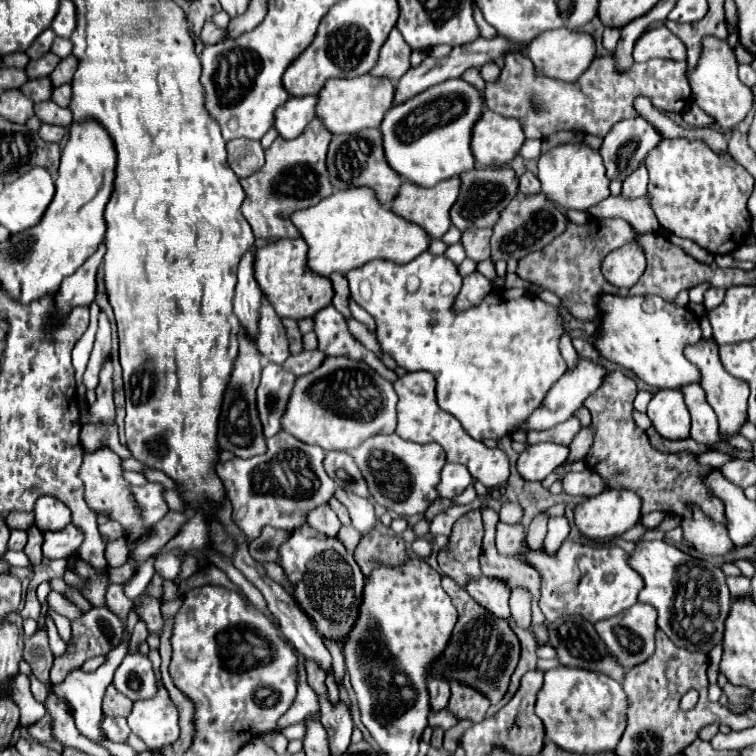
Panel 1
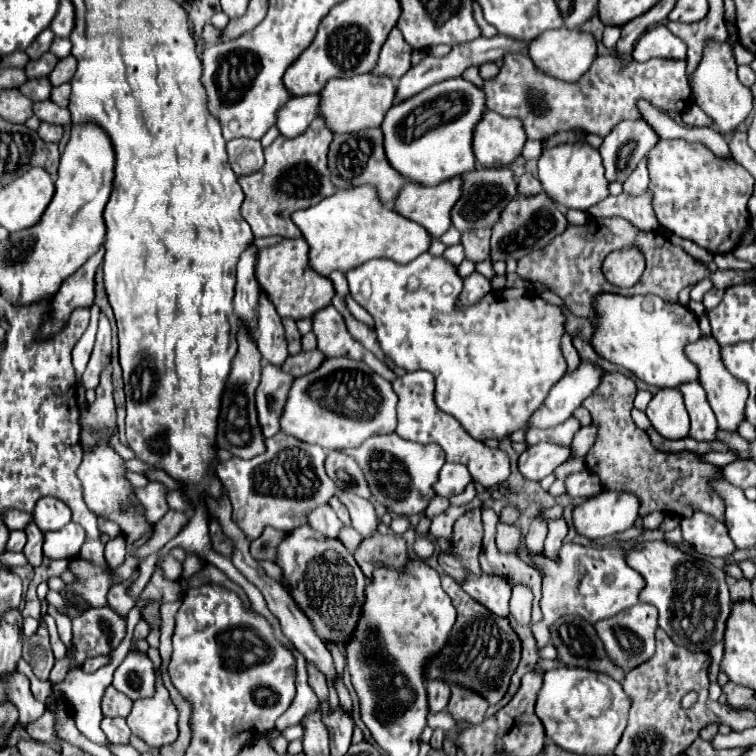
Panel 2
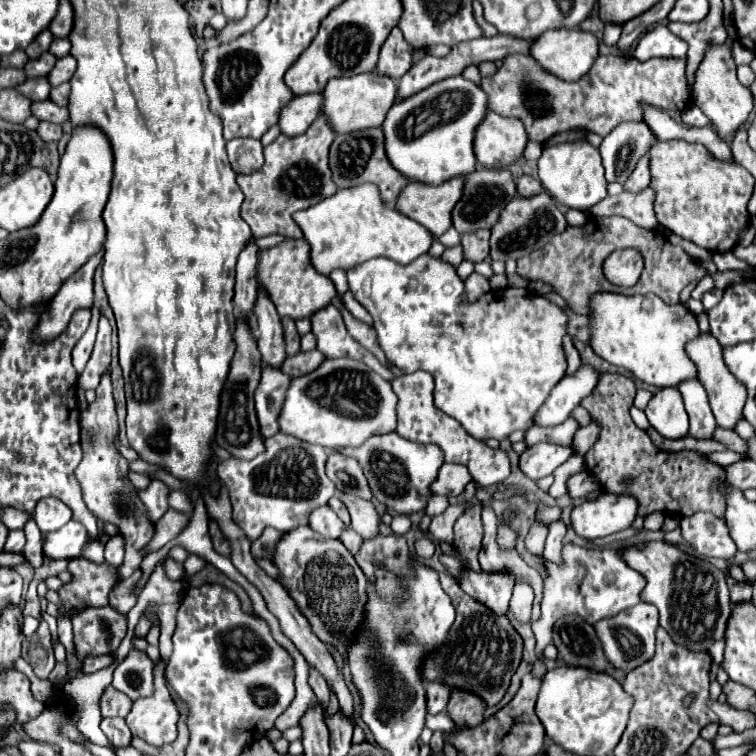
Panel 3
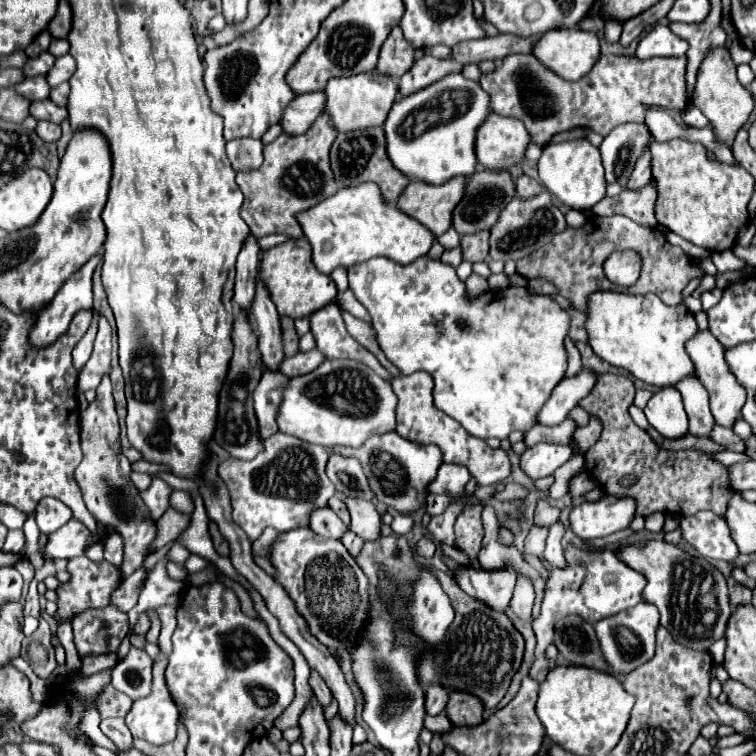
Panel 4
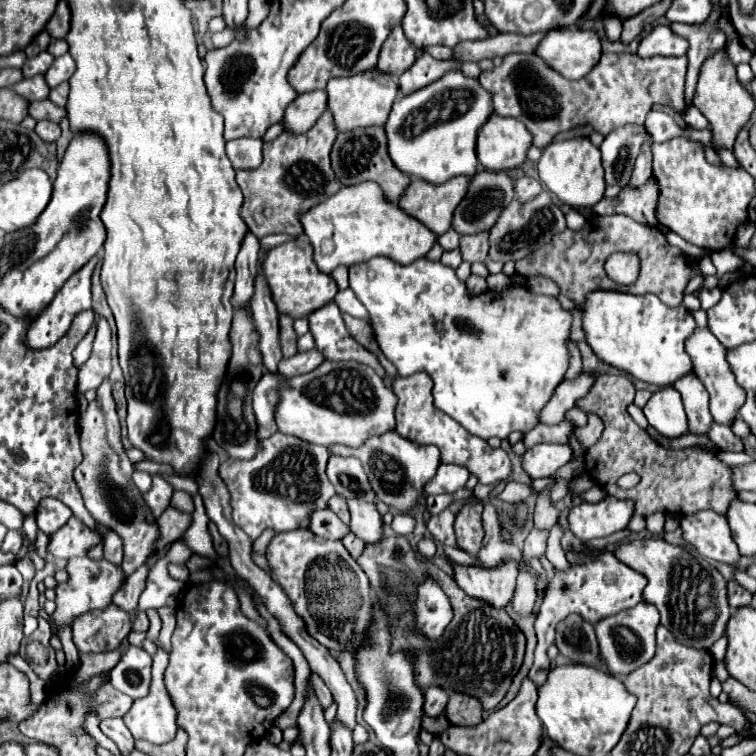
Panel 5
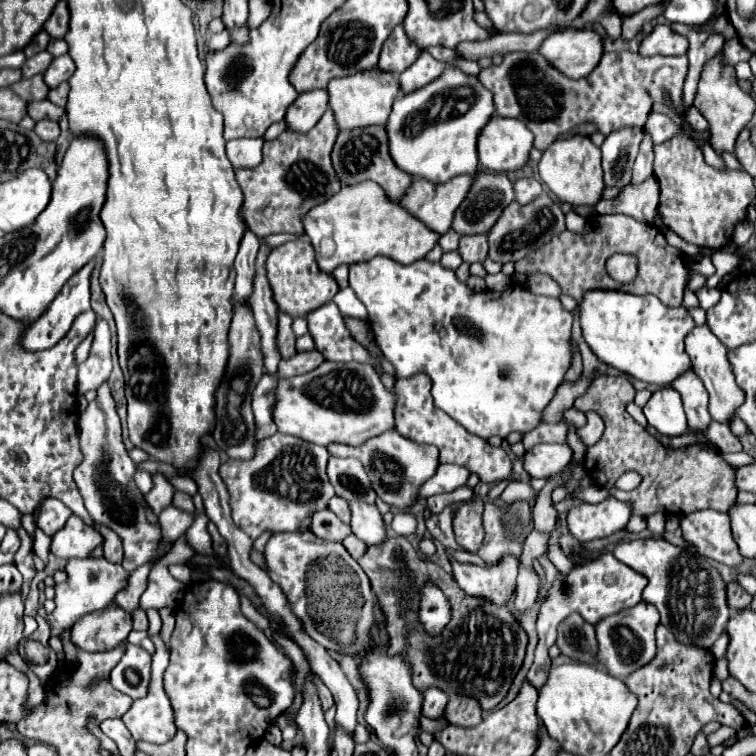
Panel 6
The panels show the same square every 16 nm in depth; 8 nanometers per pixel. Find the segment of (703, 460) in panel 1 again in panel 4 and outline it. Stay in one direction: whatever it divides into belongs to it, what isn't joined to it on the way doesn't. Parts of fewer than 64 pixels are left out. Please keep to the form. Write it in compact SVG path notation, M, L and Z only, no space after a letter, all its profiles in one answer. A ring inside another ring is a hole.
M730 450L716 452L712 458L714 458L716 462L720 462L720 464L736 464L736 462L744 462L744 460L748 460L746 454L736 454L736 452L730 452Z

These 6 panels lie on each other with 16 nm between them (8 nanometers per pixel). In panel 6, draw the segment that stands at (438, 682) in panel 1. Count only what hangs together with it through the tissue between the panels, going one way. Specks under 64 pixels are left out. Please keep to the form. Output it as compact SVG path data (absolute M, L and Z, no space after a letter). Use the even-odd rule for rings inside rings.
M428 688L428 692L424 692L422 714L428 718L440 718L444 714L446 702L448 702L446 692L440 692L440 688Z

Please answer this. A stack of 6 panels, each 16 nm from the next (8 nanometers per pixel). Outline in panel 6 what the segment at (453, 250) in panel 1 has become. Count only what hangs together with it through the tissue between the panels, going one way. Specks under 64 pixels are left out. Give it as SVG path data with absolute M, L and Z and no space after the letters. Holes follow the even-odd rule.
M452 250L452 252L446 252L446 254L442 254L442 260L440 260L440 264L442 264L442 266L446 266L446 268L452 268L452 270L456 270L456 268L462 264L462 260L460 260L460 252L458 252L458 250Z

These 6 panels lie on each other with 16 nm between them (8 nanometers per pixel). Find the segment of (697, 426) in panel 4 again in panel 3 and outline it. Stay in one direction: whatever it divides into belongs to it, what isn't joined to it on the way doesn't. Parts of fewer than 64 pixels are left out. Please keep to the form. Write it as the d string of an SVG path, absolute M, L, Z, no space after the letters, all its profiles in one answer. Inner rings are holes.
M688 380L678 388L690 416L690 436L696 440L714 440L716 418L708 406L708 396L698 380Z

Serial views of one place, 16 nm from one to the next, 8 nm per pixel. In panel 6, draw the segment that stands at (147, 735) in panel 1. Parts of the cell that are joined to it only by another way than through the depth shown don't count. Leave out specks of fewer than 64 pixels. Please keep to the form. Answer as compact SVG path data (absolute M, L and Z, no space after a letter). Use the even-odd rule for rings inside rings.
M154 638L154 644L156 644L156 654L152 656L152 680L150 680L148 696L144 696L140 700L134 700L132 708L122 716L122 720L124 720L124 724L130 730L130 734L132 734L134 740L148 740L152 744L164 744L164 742L168 742L168 740L174 738L176 724L174 724L172 704L168 700L168 694L164 692L164 682L162 682L164 670L168 666L168 650L160 642L160 638Z

